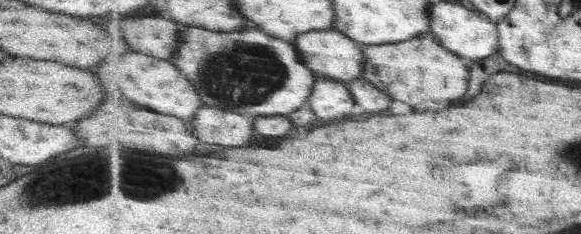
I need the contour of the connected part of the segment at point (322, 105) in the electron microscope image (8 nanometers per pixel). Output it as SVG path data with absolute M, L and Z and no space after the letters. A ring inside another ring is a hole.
M319 78L315 92L306 105L318 114L318 118L338 120L352 114L356 104L354 91L346 82Z

